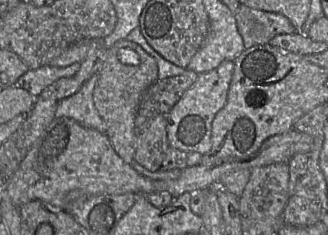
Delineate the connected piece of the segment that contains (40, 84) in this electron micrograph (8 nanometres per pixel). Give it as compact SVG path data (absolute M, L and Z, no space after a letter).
M80 63L66 67L45 65L38 69L29 69L18 80L16 85L37 97L47 86L60 78L73 77L80 68Z

